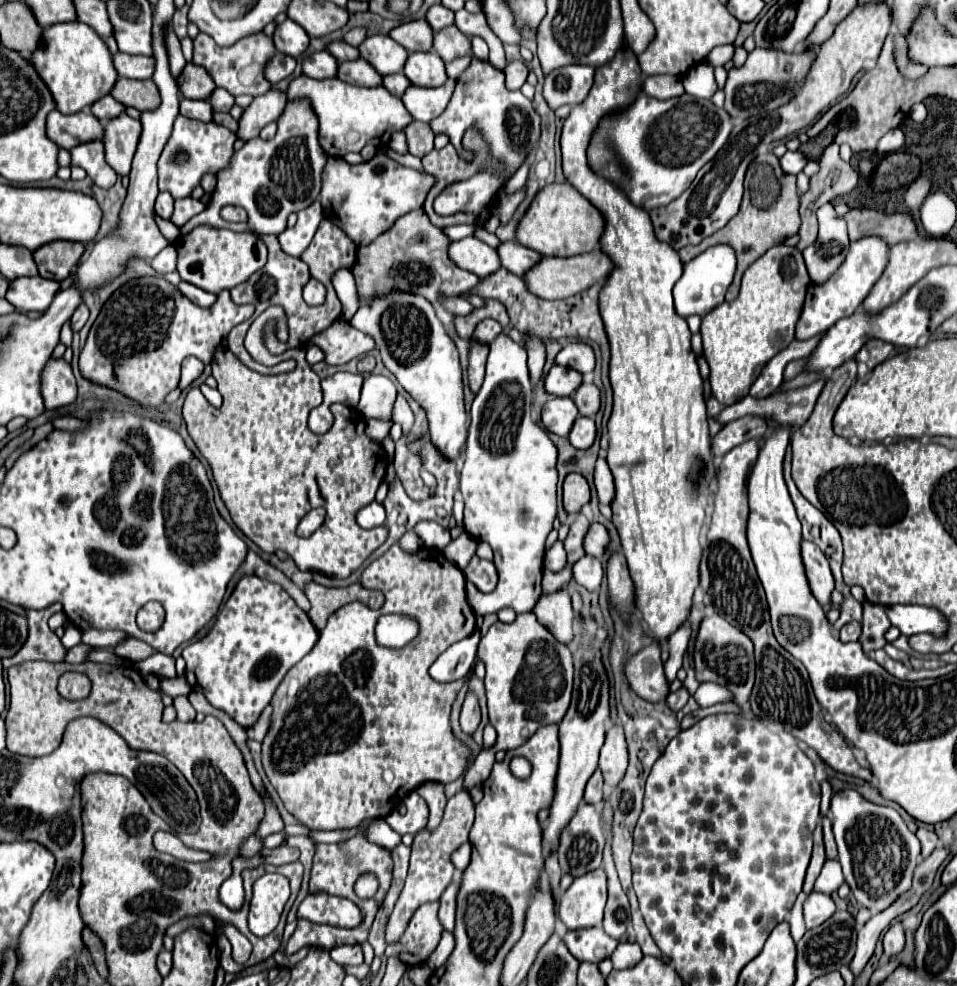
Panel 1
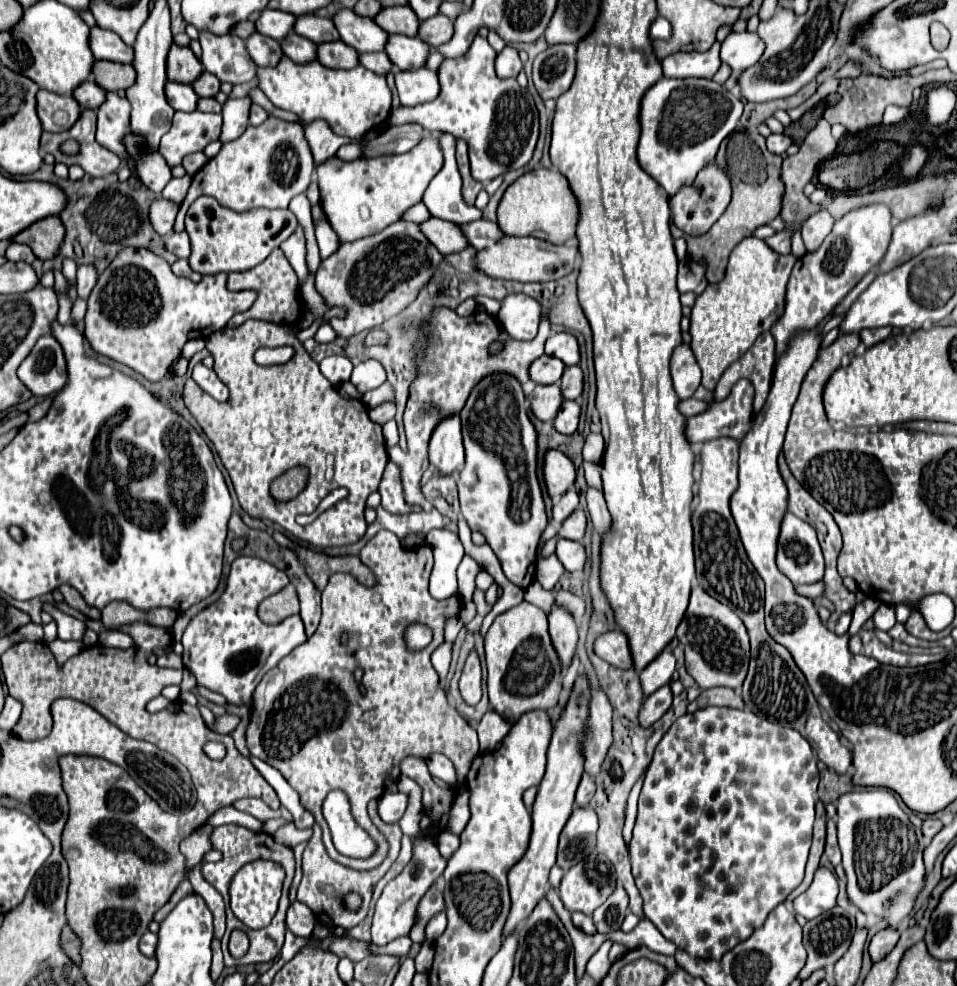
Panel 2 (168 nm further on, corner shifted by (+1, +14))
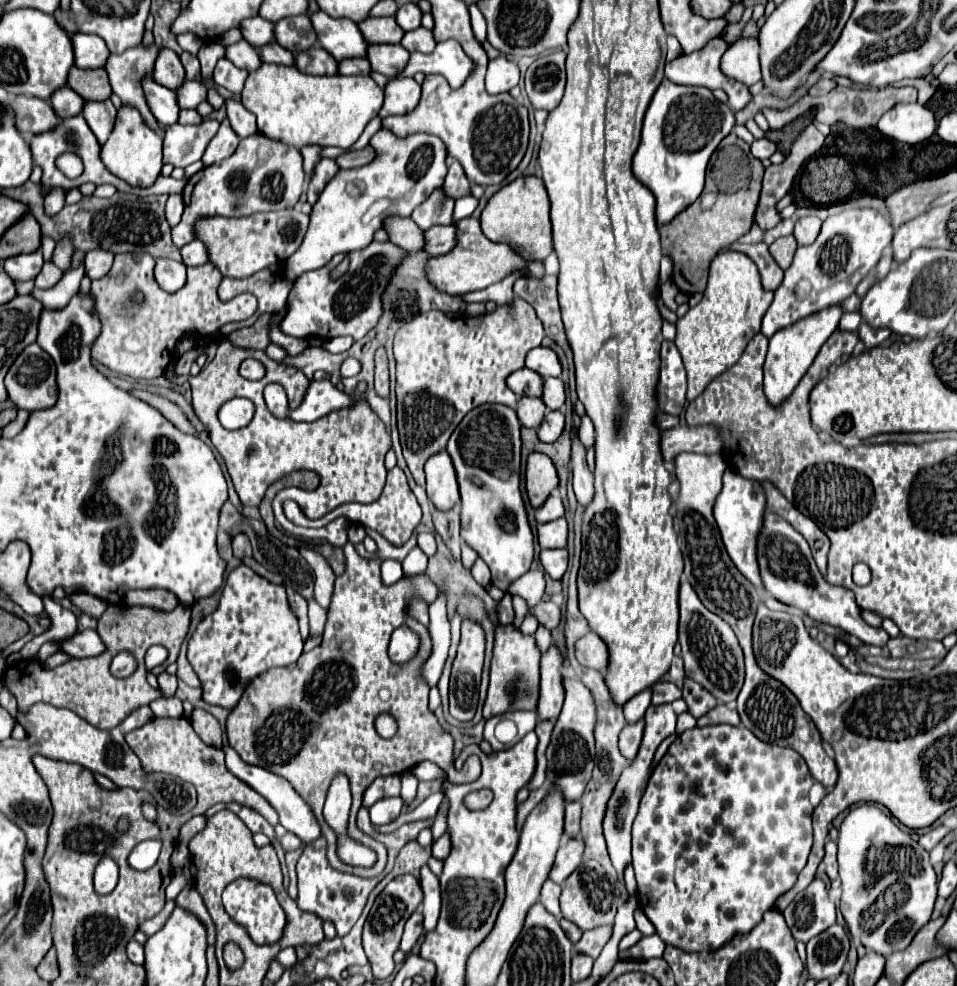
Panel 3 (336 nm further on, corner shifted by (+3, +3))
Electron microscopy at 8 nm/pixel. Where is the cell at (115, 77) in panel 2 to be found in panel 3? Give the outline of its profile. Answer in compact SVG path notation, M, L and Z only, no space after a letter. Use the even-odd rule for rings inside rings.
M72 67L72 73L68 75L68 85L86 101L104 101L104 99L110 99L112 95L108 73L104 69Z

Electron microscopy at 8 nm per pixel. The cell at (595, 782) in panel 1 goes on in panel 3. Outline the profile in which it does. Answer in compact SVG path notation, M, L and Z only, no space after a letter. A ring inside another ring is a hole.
M580 801L566 803L566 823L564 823L566 835L576 837L580 833Z

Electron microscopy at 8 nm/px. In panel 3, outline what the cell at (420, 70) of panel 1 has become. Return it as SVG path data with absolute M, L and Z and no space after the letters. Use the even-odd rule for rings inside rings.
M370 45L368 47L368 61L372 65L372 71L378 71L386 75L388 79L394 79L404 71L408 65L410 53L404 51L400 45Z

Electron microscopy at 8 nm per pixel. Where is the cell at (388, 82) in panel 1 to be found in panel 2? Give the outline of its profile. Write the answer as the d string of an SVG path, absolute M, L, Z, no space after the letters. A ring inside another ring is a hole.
M370 52L370 54L358 54L358 62L360 66L386 76L392 70L392 64L388 60L388 56L384 52Z

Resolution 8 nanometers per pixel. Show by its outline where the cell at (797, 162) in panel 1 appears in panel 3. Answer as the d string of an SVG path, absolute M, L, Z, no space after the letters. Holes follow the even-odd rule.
M756 139L756 141L750 145L750 149L752 149L752 155L754 155L756 159L770 159L770 157L778 151L776 143L772 143L772 141L768 141L768 139Z

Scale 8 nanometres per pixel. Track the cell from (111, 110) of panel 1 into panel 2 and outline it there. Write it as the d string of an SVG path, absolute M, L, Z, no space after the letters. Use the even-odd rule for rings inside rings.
M86 80L86 82L80 84L78 88L74 88L72 96L74 96L74 100L76 100L82 108L92 108L92 110L96 110L98 104L102 104L102 100L106 98L104 90L98 88L98 84L94 84L92 80Z

